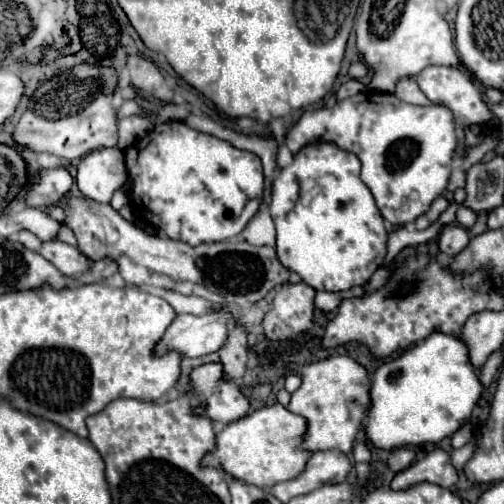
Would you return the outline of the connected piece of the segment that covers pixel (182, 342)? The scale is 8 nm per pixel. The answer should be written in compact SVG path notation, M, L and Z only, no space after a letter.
M211 309L201 317L177 315L167 333L157 345L159 353L177 349L181 355L203 357L219 351L229 339L229 325L233 315L229 311Z

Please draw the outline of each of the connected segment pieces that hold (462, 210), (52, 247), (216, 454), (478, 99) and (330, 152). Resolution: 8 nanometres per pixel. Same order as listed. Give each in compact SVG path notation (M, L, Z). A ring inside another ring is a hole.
M459 205L459 207L457 207L457 221L459 221L463 227L469 229L469 227L475 223L475 219L477 219L475 211L471 211L471 209L465 207L465 205Z
M45 241L39 253L67 277L75 277L87 271L87 257L77 247L71 247L63 241Z
M281 403L261 407L235 423L229 423L217 435L217 449L203 459L203 465L221 467L235 479L257 487L273 487L281 481L291 481L305 471L311 451L301 449L301 443L307 435L307 419L291 413Z
M427 67L423 73L419 73L417 77L419 89L425 93L427 99L433 99L433 103L443 103L447 105L453 113L455 119L459 119L463 125L487 125L487 121L493 117L491 109L487 107L487 103L483 101L479 89L473 85L471 77L465 75L461 69L457 67Z
M315 141L297 151L293 163L283 167L273 179L273 201L269 209L277 229L277 257L283 267L297 273L315 291L347 291L355 285L365 285L385 259L385 221L359 173L361 163L355 153L343 151L329 141Z

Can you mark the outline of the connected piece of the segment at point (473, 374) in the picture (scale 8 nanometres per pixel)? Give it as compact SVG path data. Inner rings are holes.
M433 331L419 345L383 363L373 375L373 405L367 411L365 425L367 439L385 451L407 445L439 443L471 419L471 411L481 399L483 389L479 369L473 369L469 361L467 345L457 335Z

